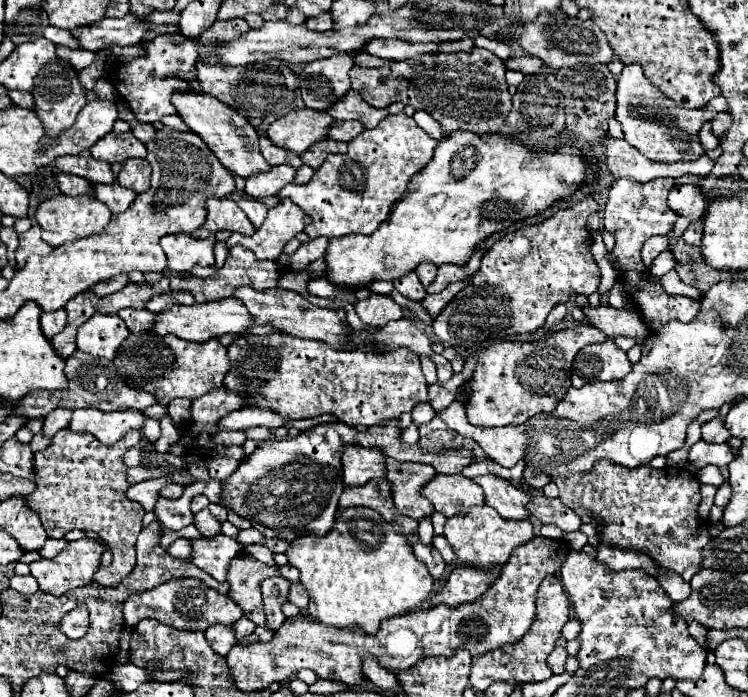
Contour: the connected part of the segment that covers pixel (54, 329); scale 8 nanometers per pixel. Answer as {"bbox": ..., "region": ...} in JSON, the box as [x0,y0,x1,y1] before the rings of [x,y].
{"bbox":[42,309,68,339],"region":[[[60,309],[56,313],[42,313],[42,333],[52,339],[56,333],[60,333],[64,327],[66,327],[66,321],[68,321],[68,313],[66,309]]]}

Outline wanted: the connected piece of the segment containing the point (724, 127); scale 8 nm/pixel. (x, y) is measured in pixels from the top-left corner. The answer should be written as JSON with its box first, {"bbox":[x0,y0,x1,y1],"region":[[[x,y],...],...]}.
{"bbox":[710,111,732,139],"region":[[[720,111],[714,115],[714,119],[710,123],[712,123],[712,133],[720,139],[732,127],[732,115],[726,111]]]}

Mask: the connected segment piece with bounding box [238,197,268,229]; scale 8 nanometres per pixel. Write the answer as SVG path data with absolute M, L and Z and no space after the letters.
M244 197L244 199L238 201L238 205L240 205L240 209L246 213L246 217L252 221L252 225L254 225L256 229L260 227L260 223L264 223L268 209L266 209L260 201L250 199L250 197Z

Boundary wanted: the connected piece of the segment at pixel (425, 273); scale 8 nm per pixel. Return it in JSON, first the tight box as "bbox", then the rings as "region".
{"bbox":[416,263,436,287],"region":[[[422,263],[422,265],[416,269],[416,273],[418,273],[422,285],[428,287],[428,285],[434,281],[434,277],[436,277],[436,265],[432,265],[432,263]]]}

